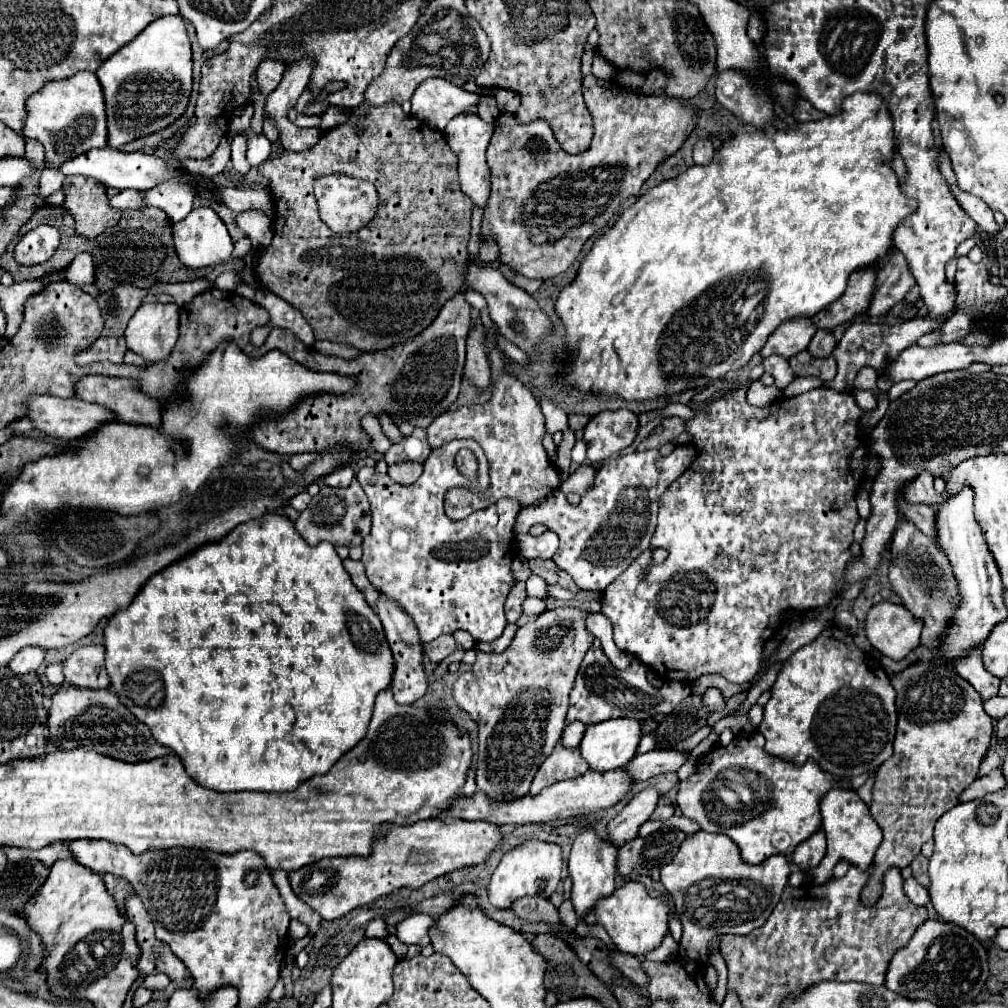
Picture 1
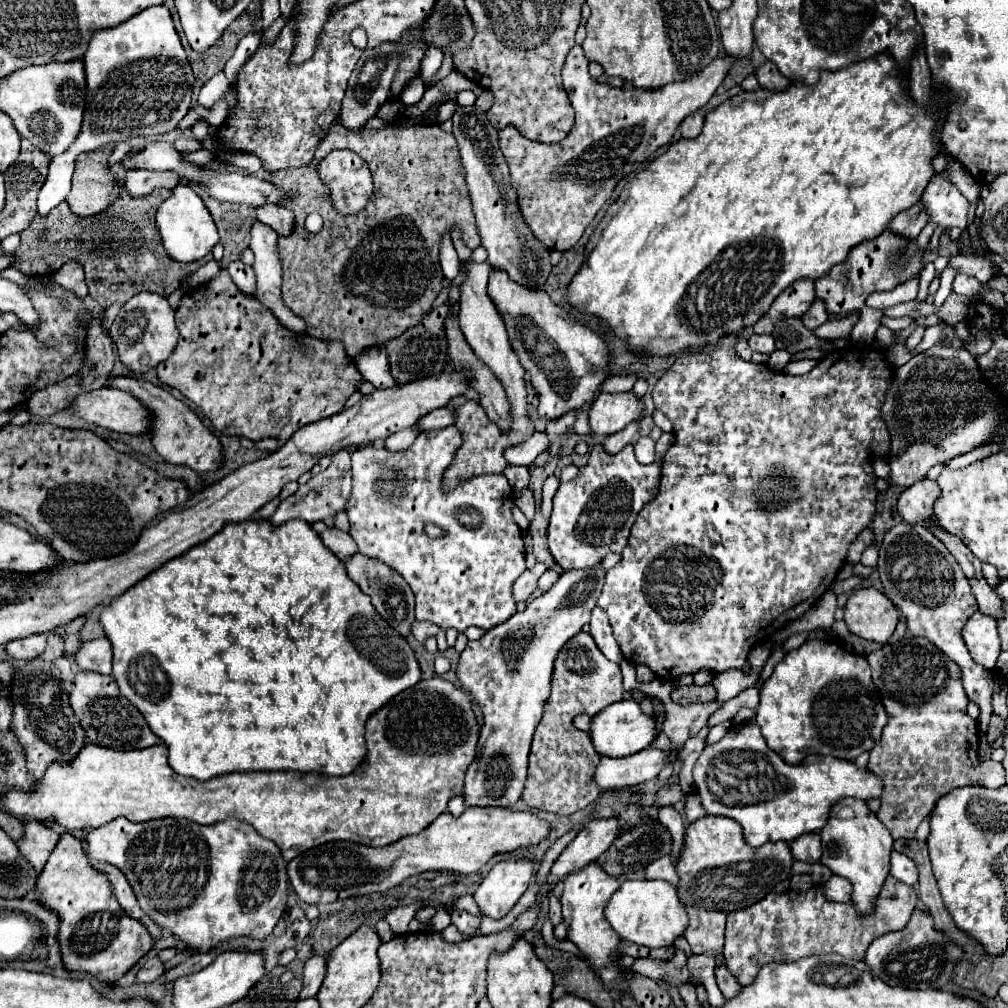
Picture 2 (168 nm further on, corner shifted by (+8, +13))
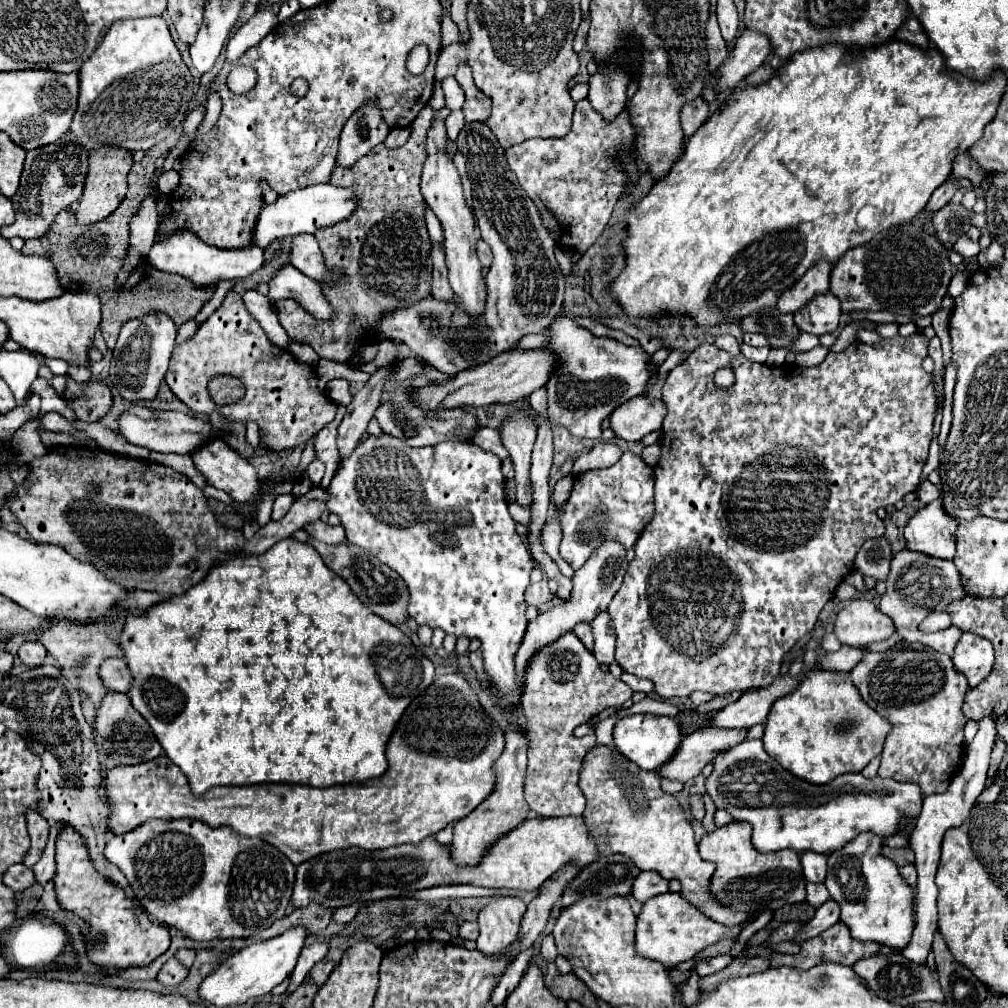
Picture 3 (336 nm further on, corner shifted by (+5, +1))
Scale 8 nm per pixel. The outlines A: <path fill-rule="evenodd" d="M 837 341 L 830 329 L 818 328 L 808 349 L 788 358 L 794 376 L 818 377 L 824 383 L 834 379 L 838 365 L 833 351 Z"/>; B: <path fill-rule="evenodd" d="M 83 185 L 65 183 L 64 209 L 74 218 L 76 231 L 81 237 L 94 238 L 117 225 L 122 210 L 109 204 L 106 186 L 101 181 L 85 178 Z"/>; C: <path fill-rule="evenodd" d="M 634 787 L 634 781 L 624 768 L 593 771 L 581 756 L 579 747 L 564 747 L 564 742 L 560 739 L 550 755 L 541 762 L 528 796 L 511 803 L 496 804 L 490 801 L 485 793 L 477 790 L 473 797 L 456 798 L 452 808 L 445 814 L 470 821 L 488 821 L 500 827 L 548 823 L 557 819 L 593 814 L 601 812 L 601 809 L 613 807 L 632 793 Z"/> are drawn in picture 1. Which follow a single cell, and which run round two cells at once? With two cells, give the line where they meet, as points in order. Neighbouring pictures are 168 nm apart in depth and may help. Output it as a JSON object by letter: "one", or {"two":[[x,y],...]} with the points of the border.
{"A":{"two":[[807,349],[815,356],[832,354]]},"B":"one","C":{"two":[[590,770],[550,784],[535,796],[529,794]]}}

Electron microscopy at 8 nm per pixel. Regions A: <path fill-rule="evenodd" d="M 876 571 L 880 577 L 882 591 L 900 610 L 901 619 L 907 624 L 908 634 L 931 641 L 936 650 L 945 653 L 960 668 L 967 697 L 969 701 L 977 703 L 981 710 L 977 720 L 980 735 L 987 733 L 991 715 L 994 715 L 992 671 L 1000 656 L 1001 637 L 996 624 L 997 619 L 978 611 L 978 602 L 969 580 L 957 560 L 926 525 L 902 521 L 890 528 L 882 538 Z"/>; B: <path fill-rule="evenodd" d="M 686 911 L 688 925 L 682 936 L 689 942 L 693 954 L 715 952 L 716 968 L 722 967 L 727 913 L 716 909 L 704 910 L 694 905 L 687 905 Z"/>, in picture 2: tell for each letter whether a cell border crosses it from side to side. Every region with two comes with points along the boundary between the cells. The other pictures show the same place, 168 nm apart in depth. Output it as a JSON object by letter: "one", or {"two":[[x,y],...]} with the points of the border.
{"A":{"two":[[977,611],[964,623],[961,633],[962,640],[970,656],[981,666],[991,671]]},"B":"one"}

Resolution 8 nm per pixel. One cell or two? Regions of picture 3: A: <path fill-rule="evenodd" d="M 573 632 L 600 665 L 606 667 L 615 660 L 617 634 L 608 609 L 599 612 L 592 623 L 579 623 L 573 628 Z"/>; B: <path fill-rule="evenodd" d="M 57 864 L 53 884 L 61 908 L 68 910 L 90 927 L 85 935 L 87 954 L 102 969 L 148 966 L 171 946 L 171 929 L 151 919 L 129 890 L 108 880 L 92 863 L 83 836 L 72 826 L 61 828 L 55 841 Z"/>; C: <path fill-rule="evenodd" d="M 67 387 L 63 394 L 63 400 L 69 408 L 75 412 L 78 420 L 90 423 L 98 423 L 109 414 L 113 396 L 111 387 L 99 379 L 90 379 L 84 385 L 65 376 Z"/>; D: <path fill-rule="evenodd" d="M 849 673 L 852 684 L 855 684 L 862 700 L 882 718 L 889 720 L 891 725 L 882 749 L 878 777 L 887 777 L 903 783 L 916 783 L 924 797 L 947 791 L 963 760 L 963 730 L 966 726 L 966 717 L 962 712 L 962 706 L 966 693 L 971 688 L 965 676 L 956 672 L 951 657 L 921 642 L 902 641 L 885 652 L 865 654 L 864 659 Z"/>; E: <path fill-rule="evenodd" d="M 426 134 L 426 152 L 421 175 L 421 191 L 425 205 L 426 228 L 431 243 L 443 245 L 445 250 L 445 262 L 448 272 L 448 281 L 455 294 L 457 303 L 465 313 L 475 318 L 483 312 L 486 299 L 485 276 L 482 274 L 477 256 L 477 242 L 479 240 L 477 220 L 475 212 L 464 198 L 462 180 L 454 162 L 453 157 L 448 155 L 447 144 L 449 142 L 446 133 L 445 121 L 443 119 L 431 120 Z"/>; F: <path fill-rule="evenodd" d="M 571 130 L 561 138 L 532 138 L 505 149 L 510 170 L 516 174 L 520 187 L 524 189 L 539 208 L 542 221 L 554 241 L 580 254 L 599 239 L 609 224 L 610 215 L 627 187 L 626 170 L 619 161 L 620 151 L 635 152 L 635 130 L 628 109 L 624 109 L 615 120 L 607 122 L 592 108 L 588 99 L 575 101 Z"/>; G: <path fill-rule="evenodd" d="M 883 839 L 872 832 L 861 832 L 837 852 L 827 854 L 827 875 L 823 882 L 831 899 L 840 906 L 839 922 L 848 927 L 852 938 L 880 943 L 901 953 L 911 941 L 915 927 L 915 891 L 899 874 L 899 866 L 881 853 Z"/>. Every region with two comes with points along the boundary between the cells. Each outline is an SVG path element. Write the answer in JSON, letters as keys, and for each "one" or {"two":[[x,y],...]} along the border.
{"A":{"two":[[591,623],[592,638],[593,652]]},"B":"one","C":"one","D":"one","E":{"two":[[426,205],[435,213],[440,222],[443,244]]},"F":"one","G":"one"}

